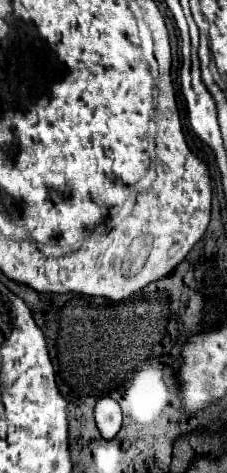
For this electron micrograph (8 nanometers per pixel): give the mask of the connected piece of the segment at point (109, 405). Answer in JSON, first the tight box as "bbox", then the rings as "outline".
{"bbox":[95,398,121,440],"outline":[[[101,398],[95,406],[95,422],[105,440],[111,440],[121,430],[121,408],[111,398]]]}

